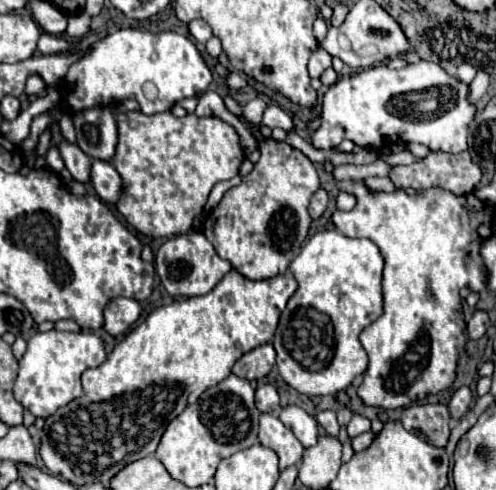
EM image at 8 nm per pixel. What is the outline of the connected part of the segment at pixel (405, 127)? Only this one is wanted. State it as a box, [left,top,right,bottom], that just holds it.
[312,61,478,153]

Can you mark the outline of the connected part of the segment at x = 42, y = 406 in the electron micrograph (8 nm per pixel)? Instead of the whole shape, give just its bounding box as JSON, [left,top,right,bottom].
[14,331,108,417]

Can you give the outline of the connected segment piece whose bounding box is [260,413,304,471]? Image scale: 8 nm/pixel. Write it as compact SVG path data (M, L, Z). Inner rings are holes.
M268 413L260 415L260 443L278 453L280 471L298 465L302 461L304 455L302 443L276 415L268 415Z

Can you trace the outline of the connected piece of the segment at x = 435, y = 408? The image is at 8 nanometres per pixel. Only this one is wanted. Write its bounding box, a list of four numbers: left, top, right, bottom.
[402,403,450,447]

